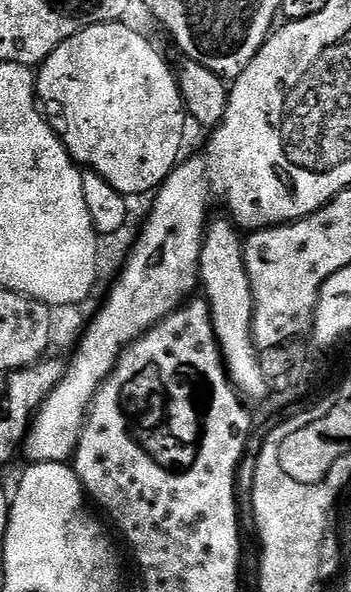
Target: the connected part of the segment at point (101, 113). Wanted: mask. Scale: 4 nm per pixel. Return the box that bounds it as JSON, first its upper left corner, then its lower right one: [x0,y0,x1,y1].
[36,21,188,196]

